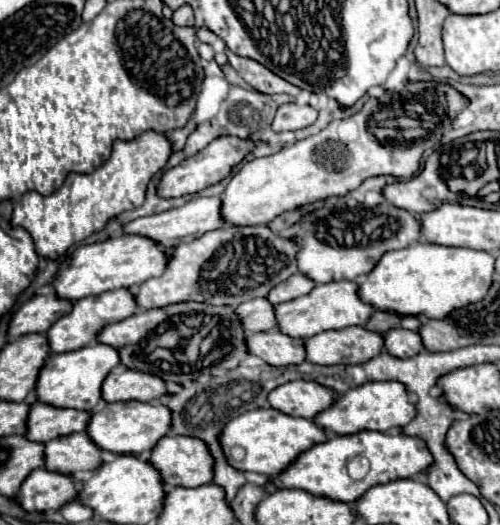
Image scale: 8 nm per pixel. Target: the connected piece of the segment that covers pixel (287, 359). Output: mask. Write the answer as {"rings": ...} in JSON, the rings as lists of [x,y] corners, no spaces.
{"rings":[[[263,331],[255,335],[245,335],[245,347],[249,355],[261,357],[273,367],[299,365],[305,361],[303,339],[293,339],[281,331]]]}

